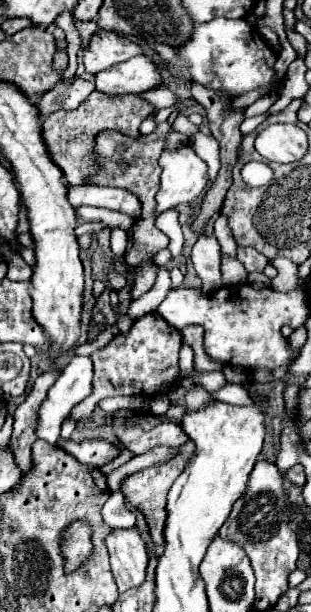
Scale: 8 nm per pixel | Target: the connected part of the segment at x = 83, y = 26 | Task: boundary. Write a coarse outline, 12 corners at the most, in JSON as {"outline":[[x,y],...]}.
{"outline":[[76,20],[80,32],[82,50],[88,46],[90,36],[98,28],[96,20],[80,22]]}

